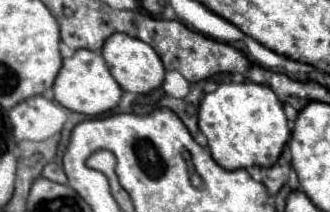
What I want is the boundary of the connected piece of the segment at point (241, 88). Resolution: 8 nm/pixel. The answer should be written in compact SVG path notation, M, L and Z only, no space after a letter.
M228 82L206 94L198 112L198 126L208 140L212 158L226 170L274 166L290 138L282 102L268 86L254 82Z

